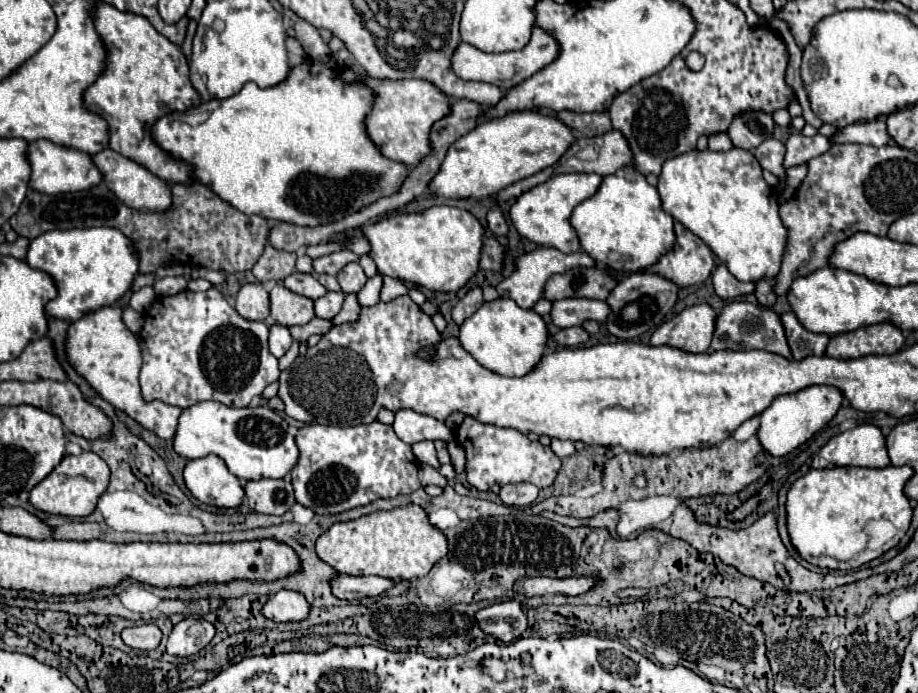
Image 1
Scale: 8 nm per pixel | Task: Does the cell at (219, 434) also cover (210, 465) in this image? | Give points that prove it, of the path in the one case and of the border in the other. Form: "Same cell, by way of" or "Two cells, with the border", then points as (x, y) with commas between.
Two cells, with the border (188, 459), (204, 458), (209, 456), (209, 454), (215, 454), (215, 456), (222, 458), (225, 464), (227, 464), (227, 468), (244, 482)

